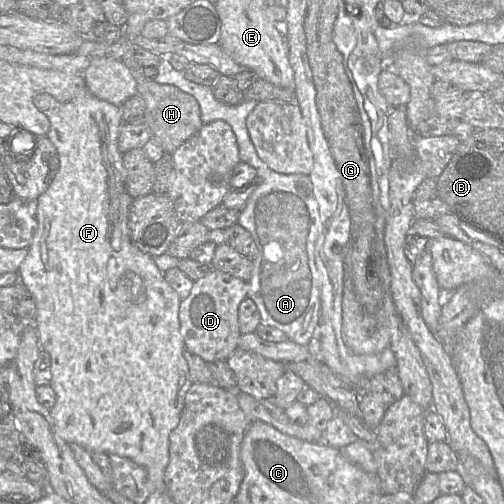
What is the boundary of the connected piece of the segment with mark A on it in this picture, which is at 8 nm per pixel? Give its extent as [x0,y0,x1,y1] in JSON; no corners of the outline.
[156,57,322,347]

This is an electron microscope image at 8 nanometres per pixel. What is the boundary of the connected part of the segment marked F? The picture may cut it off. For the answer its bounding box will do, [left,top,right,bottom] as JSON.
[18,91,192,491]

